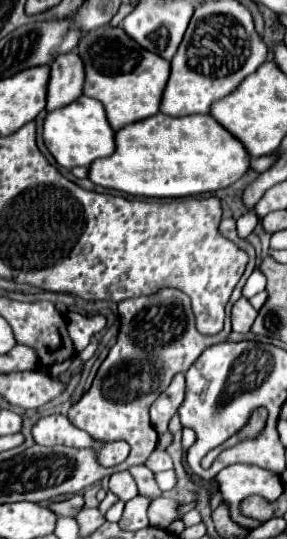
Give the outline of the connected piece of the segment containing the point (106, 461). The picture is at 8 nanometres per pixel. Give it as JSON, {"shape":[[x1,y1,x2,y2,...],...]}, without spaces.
{"shape":[[95,441,95,449,99,451,99,463,105,465,105,467,119,465,129,455,129,445,125,445,125,441,115,441,115,443,109,443,109,445,101,445,101,443]]}

